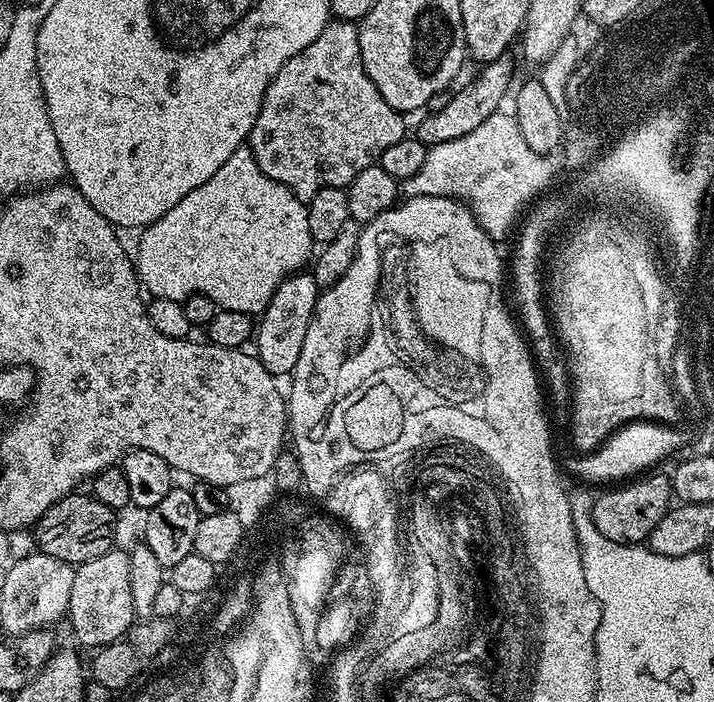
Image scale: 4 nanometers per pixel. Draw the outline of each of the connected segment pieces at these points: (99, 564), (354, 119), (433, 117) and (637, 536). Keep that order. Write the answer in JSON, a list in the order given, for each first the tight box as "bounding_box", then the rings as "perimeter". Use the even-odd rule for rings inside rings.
[{"bounding_box":[66,550,137,650],"perimeter":[[[113,550],[98,558],[90,558],[90,562],[75,565],[75,570],[66,620],[72,623],[77,642],[91,650],[99,650],[107,644],[123,641],[137,619],[134,598],[130,598],[130,558],[127,551]]]},{"bounding_box":[247,19,406,201],"perimeter":[[[333,19],[302,54],[294,54],[270,82],[262,98],[262,110],[258,110],[258,118],[248,135],[247,147],[251,148],[262,174],[274,178],[274,182],[282,182],[299,200],[310,201],[323,188],[347,189],[362,170],[375,165],[382,153],[406,134],[405,117],[378,94],[378,86],[370,82],[370,74],[362,66],[359,33],[353,21]]]},{"bounding_box":[414,54,512,146],"perimeter":[[[505,54],[497,60],[492,60],[483,65],[479,70],[480,76],[476,76],[461,92],[452,92],[450,102],[446,102],[443,110],[428,112],[425,120],[414,129],[417,140],[421,140],[429,146],[438,142],[450,142],[450,138],[462,138],[462,134],[470,134],[470,130],[475,130],[486,122],[496,112],[501,111],[504,99],[509,99],[512,84],[512,60],[511,55]],[[508,87],[509,92],[508,92]]]},{"bounding_box":[590,470,674,545],"perimeter":[[[660,470],[609,488],[612,488],[609,492],[604,492],[596,501],[591,501],[590,507],[594,526],[598,526],[598,534],[610,538],[610,542],[643,545],[654,526],[662,522],[662,518],[674,504],[672,481],[665,473],[663,476]]]}]

